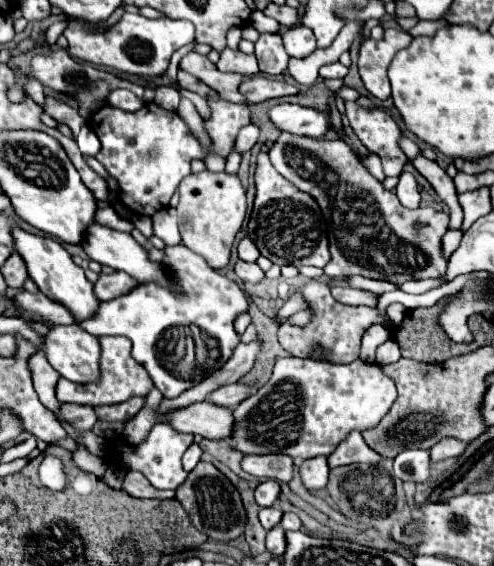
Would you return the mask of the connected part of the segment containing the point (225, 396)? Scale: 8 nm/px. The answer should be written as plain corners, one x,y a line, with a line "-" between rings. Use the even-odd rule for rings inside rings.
236,382
232,386
224,386
218,388
210,394
210,402
216,406
226,406
226,408
234,408
236,404
240,404
242,400
246,400
250,394
254,392
254,388
250,384
242,384

